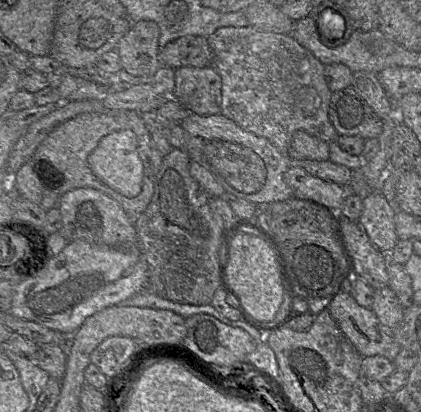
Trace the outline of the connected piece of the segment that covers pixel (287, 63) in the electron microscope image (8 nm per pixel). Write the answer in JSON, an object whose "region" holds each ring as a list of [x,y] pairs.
{"region":[[[252,26],[221,27],[207,41],[213,53],[212,66],[222,80],[222,115],[245,131],[266,138],[282,154],[287,154],[296,131],[304,131],[328,144],[337,141],[339,134],[329,119],[332,91],[326,84],[325,65],[291,35],[264,32]]]}

